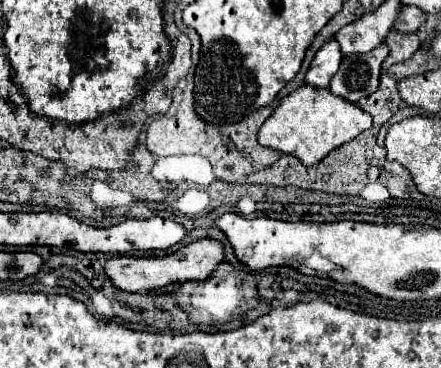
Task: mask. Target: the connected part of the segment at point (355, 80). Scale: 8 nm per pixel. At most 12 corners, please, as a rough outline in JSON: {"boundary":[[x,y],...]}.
{"boundary":[[389,47],[347,55],[331,93],[357,103],[379,87]]}

